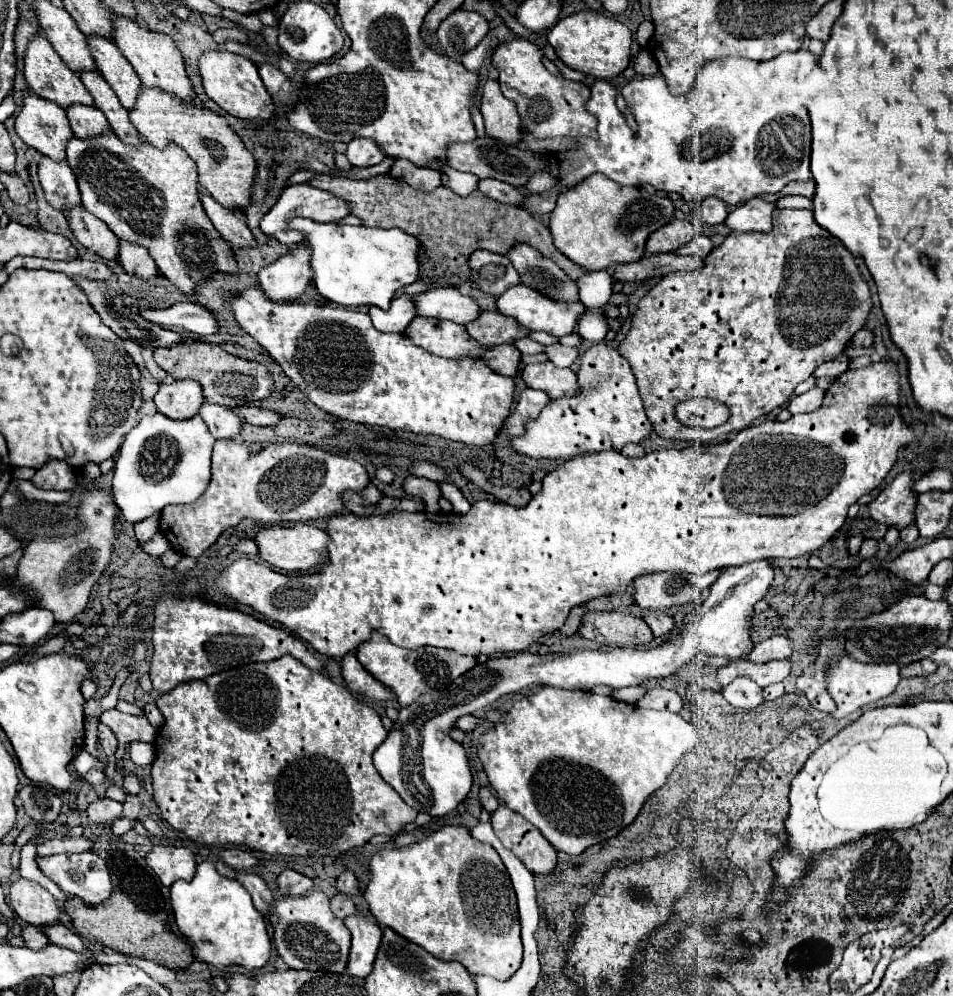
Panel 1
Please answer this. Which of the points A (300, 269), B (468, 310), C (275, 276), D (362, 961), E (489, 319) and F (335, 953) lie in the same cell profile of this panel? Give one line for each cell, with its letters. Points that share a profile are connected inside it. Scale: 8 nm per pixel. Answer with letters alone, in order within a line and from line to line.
A C
B
D
E
F

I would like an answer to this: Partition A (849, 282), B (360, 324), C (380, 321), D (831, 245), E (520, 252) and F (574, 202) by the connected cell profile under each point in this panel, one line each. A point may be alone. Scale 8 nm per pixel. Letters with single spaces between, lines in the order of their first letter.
A D
B
C
E
F

